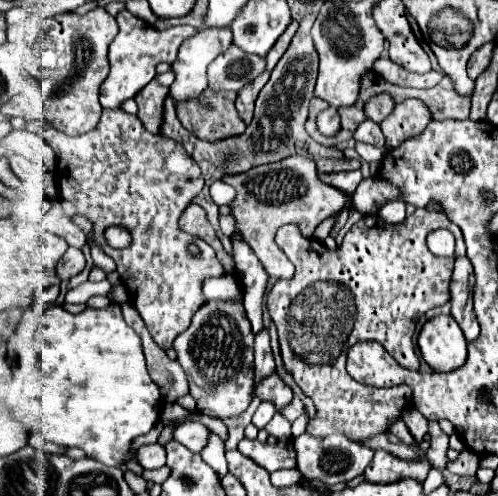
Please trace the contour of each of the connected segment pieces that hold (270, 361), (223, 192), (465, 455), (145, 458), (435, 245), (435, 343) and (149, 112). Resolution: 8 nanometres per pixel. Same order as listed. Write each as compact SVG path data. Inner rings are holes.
M260 330L256 334L256 342L254 342L254 366L258 368L258 380L262 380L262 376L268 376L274 370L274 356L272 356L272 348L270 348L270 334L268 330Z
M214 182L210 188L210 194L218 206L224 206L224 204L230 204L230 200L234 200L236 190L226 182Z
M464 448L460 456L448 464L448 470L458 476L474 476L478 470L478 454Z
M148 444L140 446L136 452L136 460L144 470L156 470L166 464L166 450L160 444Z
M434 230L428 234L428 248L436 256L454 256L454 236L448 230Z
M450 314L428 320L418 334L418 348L426 364L436 372L448 372L466 362L468 342Z
M154 80L144 86L138 96L134 98L138 104L138 118L142 120L144 128L152 134L162 134L162 124L164 124L164 100L168 92L166 86L156 84Z

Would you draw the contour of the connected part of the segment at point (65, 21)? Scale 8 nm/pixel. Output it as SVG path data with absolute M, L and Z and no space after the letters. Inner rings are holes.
M94 8L86 14L66 12L52 18L46 18L42 22L42 34L40 34L40 84L44 94L44 114L46 120L60 132L66 132L70 136L86 134L96 128L102 106L98 102L98 88L108 76L108 46L118 34L118 24L114 16L110 16L104 8Z

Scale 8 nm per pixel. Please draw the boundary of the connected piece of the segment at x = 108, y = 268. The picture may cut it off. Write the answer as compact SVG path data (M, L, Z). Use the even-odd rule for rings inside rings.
M92 248L92 260L94 260L94 266L96 268L102 268L106 274L110 274L110 272L114 272L116 270L116 264L114 264L114 260L110 258L110 256L106 256L100 248Z

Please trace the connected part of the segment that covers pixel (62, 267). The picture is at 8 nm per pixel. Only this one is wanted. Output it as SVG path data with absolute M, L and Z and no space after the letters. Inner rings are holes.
M68 248L56 266L56 274L60 280L70 280L82 270L84 270L84 254L78 248Z

